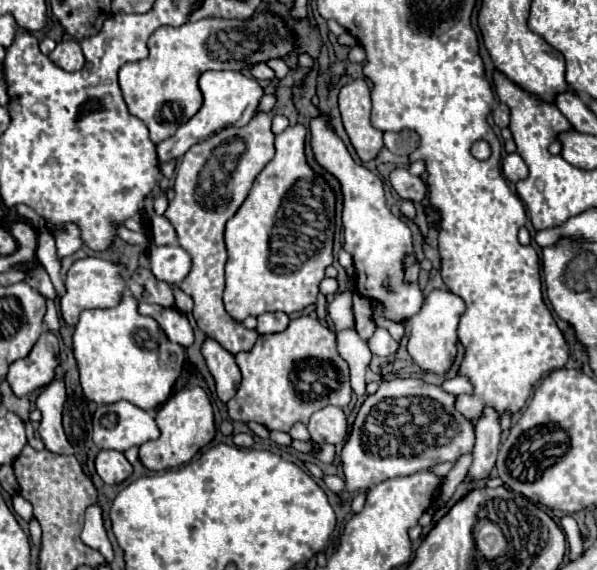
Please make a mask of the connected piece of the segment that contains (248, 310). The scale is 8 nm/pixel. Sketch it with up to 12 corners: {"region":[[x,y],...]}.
{"region":[[306,126],[226,222],[232,320],[300,312],[332,264]]}

